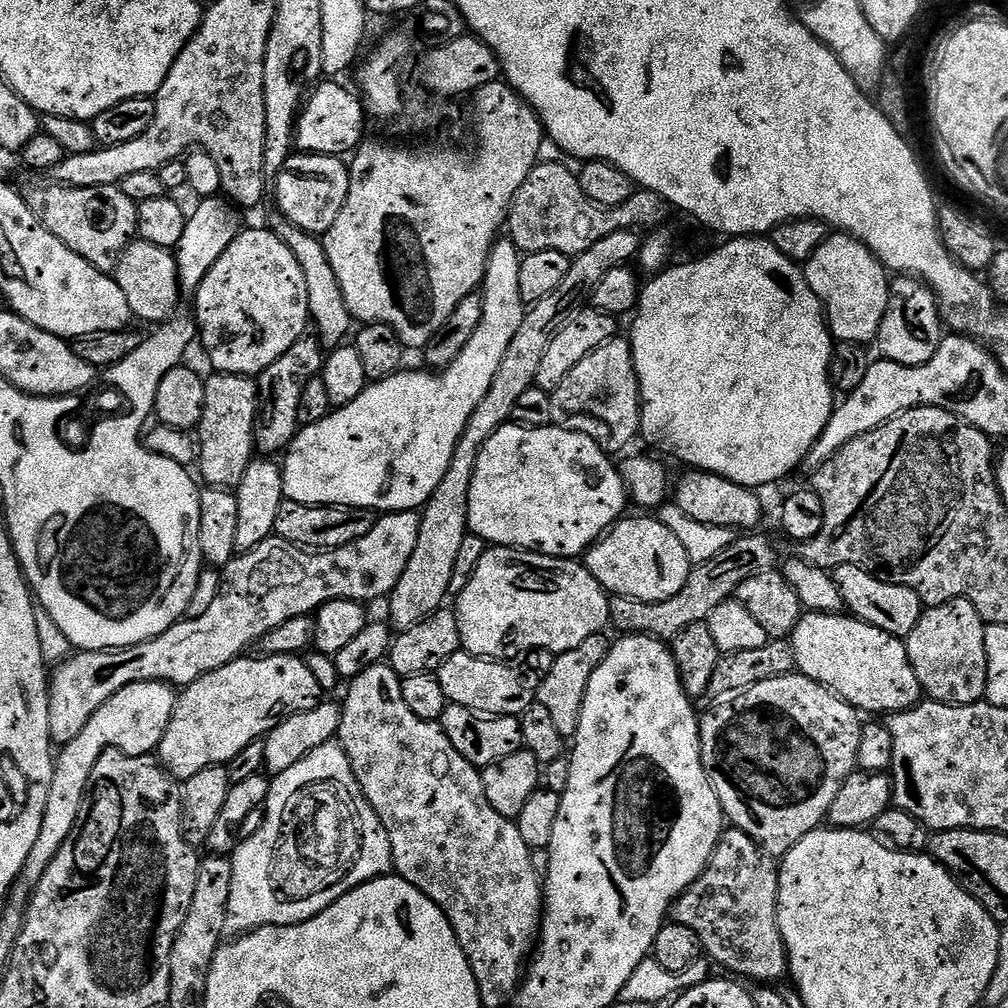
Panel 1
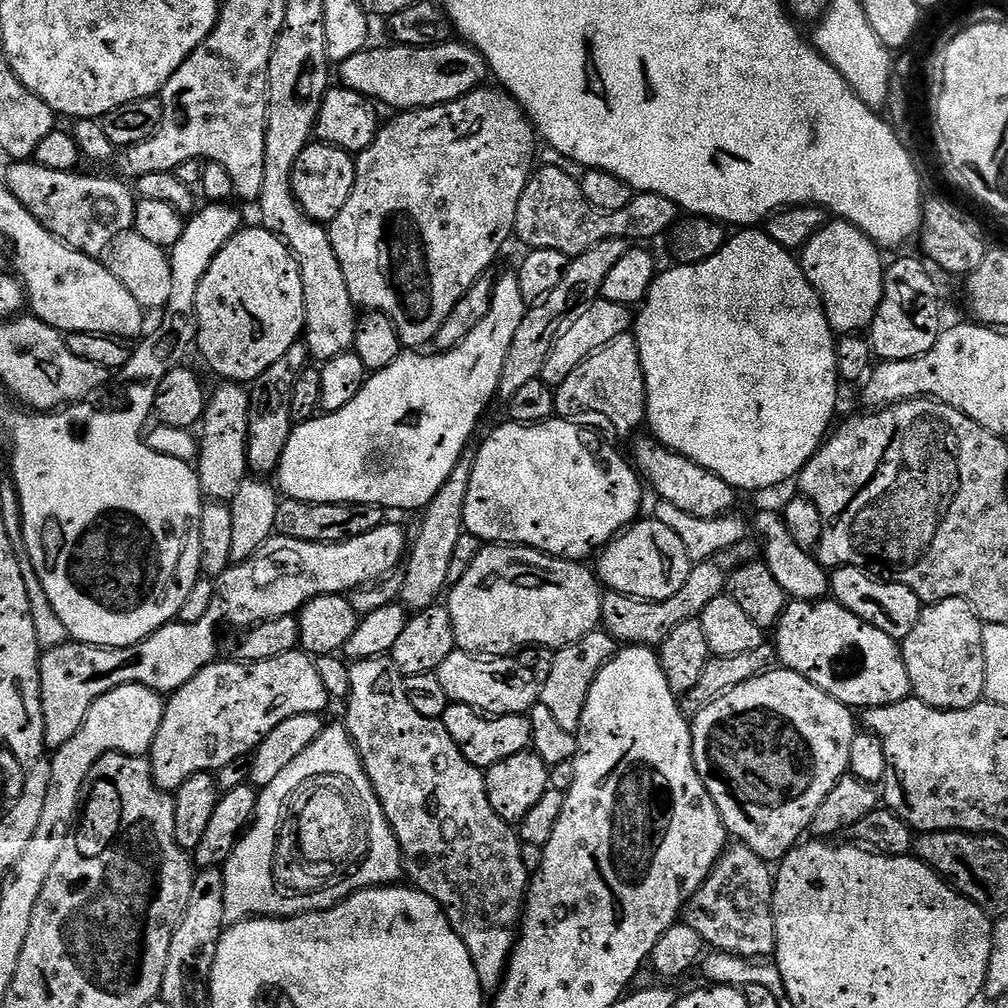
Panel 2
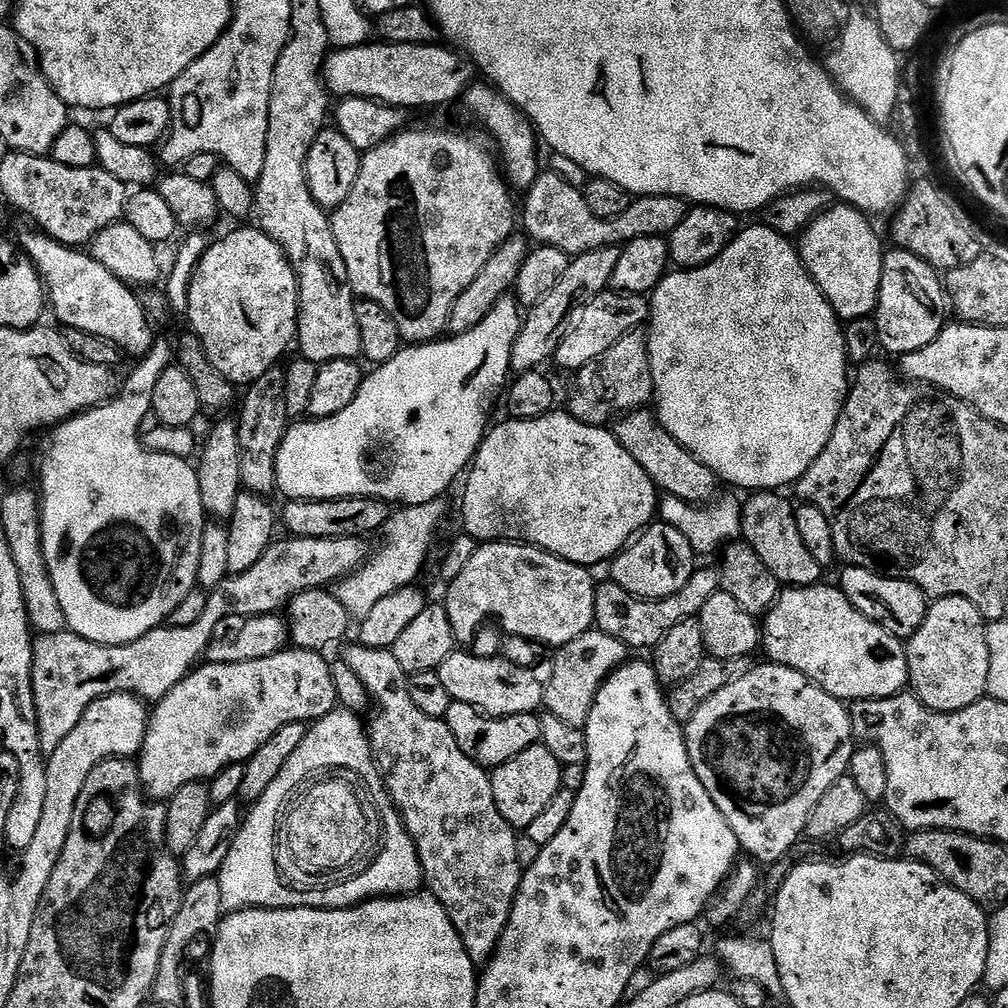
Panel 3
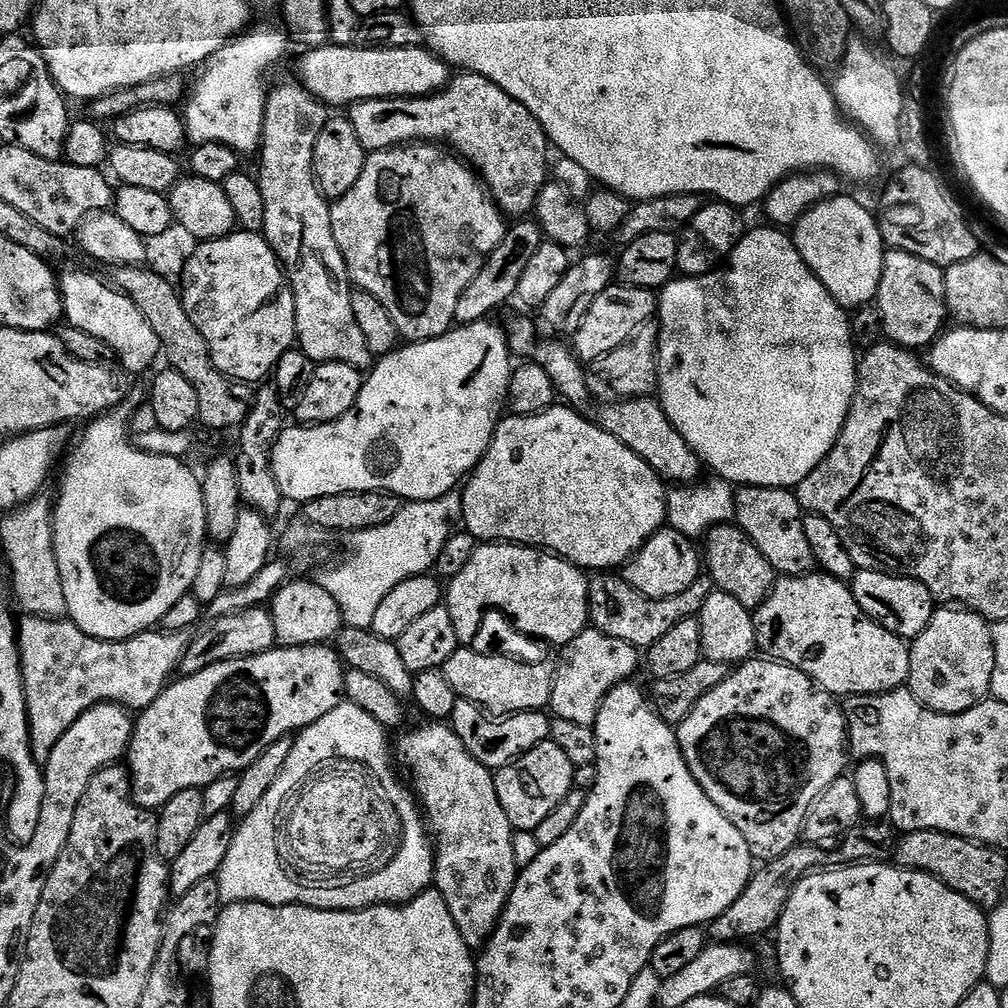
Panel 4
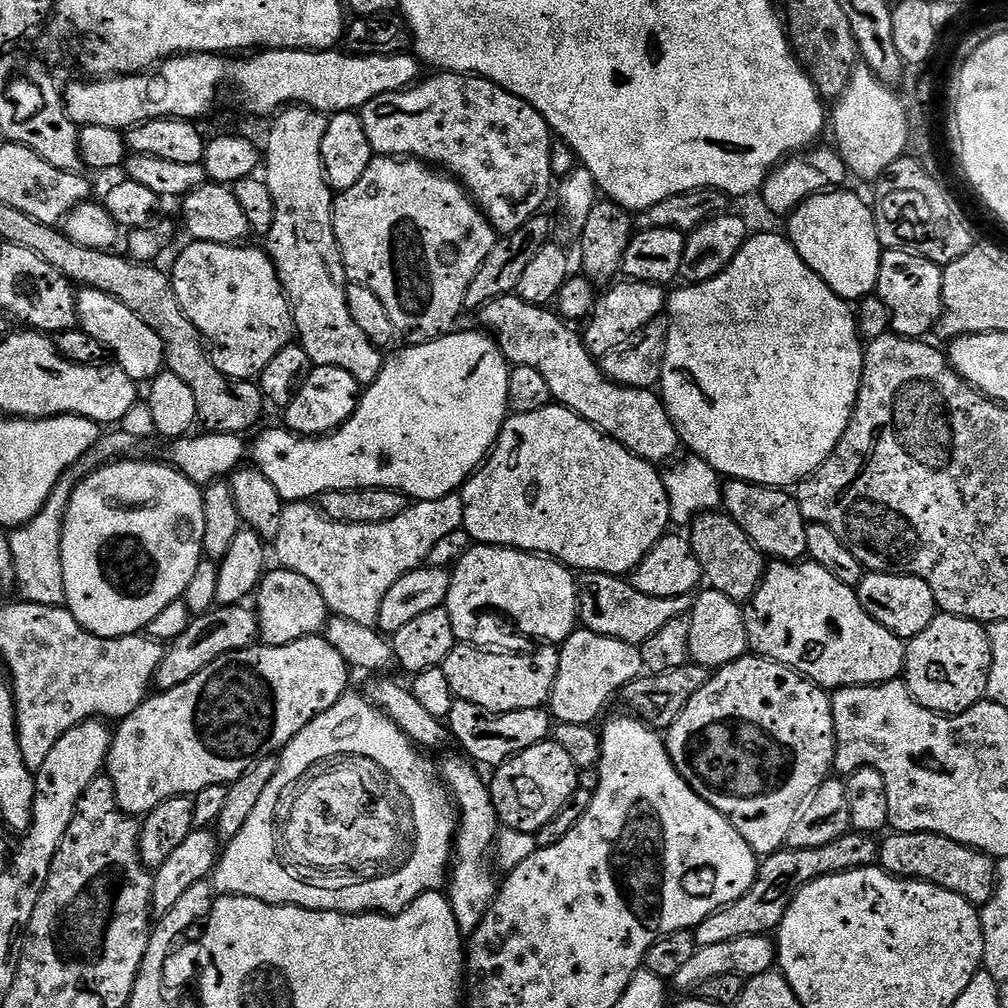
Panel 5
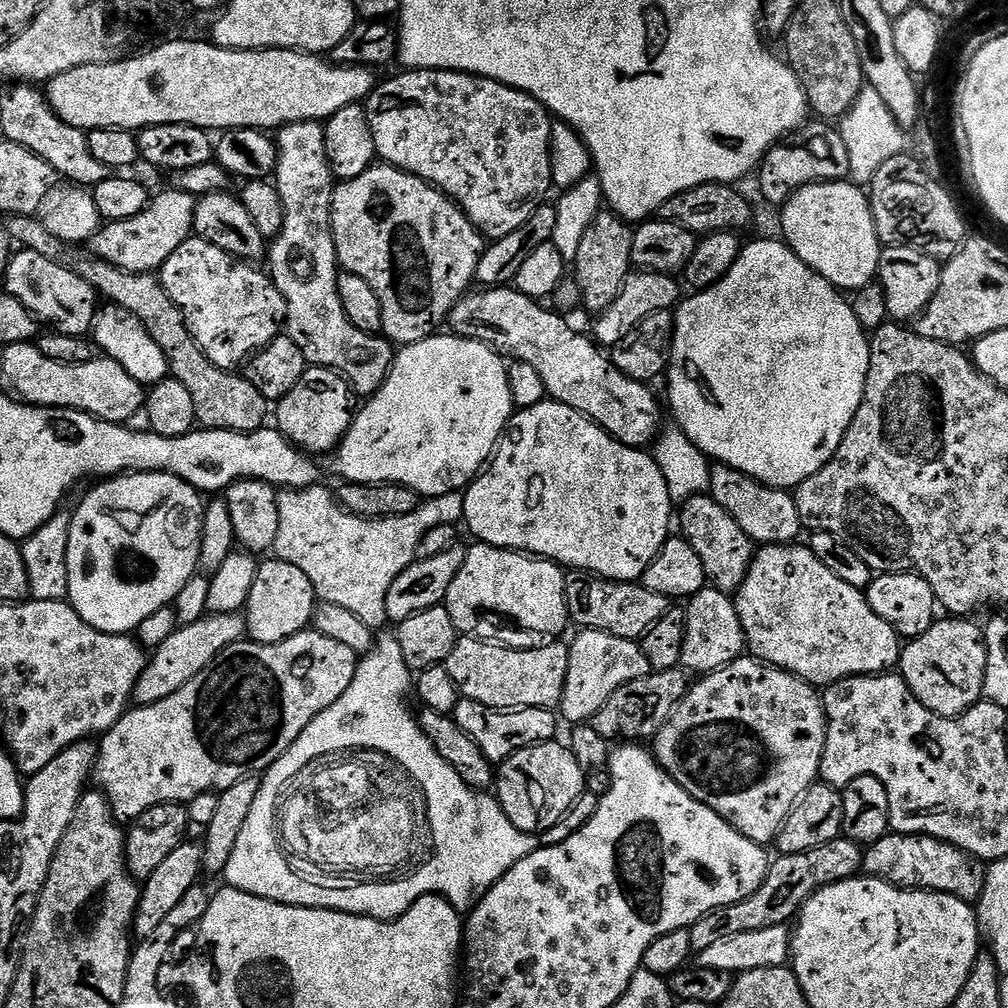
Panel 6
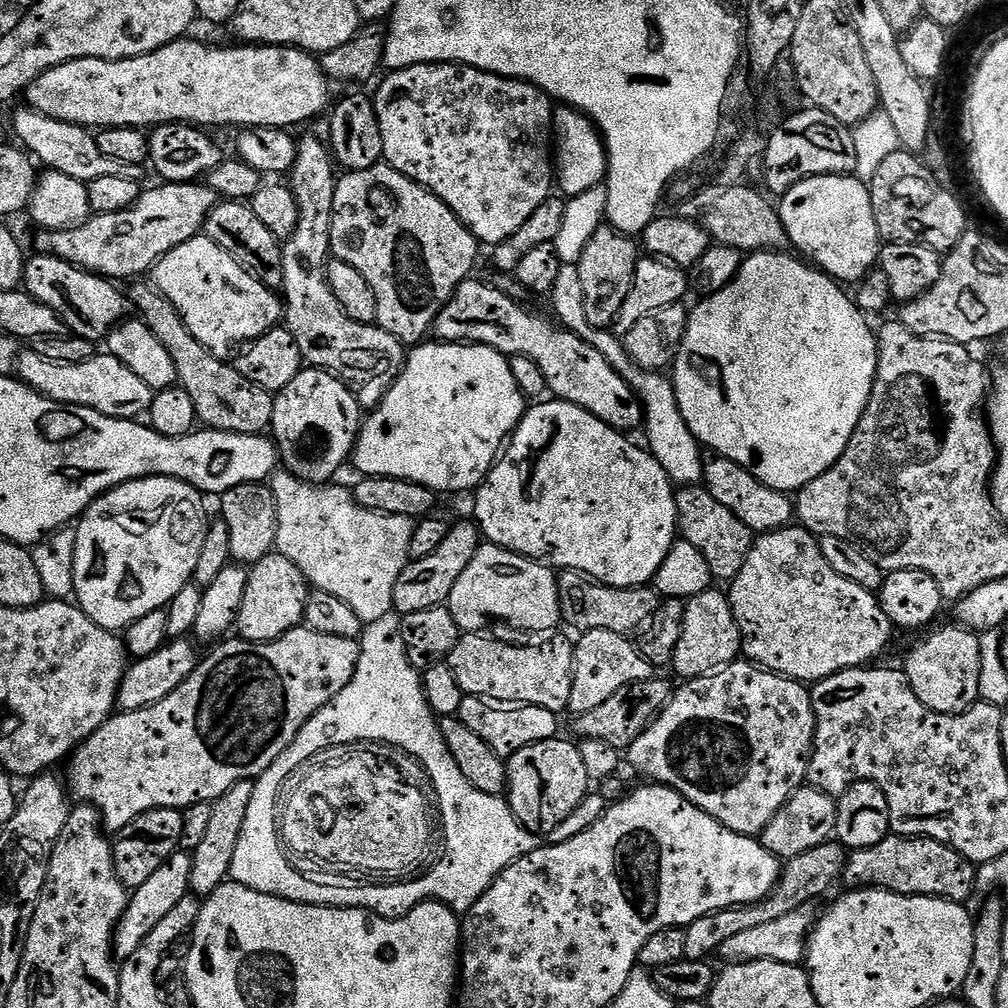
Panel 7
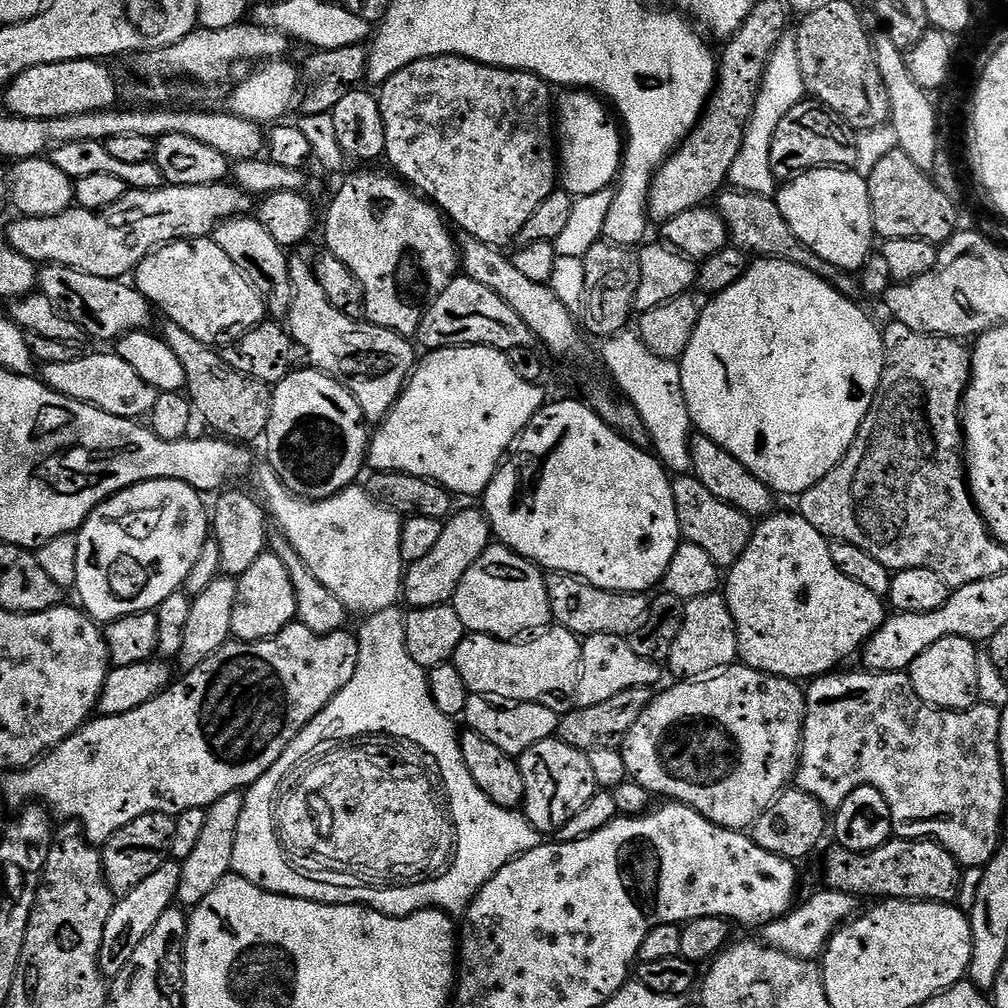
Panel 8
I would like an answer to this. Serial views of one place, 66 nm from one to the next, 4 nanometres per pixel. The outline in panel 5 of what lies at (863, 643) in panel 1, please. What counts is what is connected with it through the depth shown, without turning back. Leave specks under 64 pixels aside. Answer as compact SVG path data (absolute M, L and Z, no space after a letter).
M778 560L769 563L758 590L747 605L746 619L748 646L755 655L793 668L804 679L813 680L825 690L885 684L901 679L904 671L905 641L866 614L857 589L838 582L830 570L811 562Z

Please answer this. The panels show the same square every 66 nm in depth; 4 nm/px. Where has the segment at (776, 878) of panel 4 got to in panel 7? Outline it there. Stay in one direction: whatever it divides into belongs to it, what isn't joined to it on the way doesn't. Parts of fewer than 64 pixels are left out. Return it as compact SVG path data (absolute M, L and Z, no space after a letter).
M829 842L818 846L814 850L806 850L806 854L798 854L798 858L787 861L783 865L780 873L780 879L777 880L772 893L764 900L758 901L756 904L741 904L734 908L723 908L717 912L706 914L702 918L698 918L694 922L690 922L687 928L684 929L686 934L686 960L708 960L715 957L719 953L722 942L729 940L733 934L742 934L745 930L750 930L754 926L762 926L766 922L774 922L777 918L784 917L785 914L790 914L790 910L798 910L798 906L803 904L811 904L819 901L819 896L824 896L837 883L842 880L844 863L848 861L849 853L846 851L843 844L839 842Z

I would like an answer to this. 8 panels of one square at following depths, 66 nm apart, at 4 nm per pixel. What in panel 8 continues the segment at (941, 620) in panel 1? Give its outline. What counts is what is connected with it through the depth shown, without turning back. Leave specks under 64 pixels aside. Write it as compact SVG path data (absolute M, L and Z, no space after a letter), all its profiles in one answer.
M951 636L942 638L942 642L934 642L930 650L922 650L918 658L914 658L910 675L912 685L932 708L945 708L948 712L965 712L978 700L978 658L981 653L977 645L966 638Z

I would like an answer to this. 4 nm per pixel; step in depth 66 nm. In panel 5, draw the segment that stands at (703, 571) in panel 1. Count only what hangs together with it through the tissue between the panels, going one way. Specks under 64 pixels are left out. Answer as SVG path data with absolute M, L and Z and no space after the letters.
M605 572L583 573L576 585L576 593L580 607L578 620L583 627L589 628L594 634L618 638L637 646L646 642L646 638L658 634L666 622L689 615L694 603L692 596L654 598L650 594L642 594L642 590L638 590L627 579Z

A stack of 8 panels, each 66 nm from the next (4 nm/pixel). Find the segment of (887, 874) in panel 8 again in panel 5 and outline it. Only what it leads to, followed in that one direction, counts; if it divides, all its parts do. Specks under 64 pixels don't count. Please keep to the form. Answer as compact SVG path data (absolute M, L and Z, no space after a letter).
M898 832L880 840L879 867L901 880L924 880L942 886L977 906L989 904L996 893L998 864L993 857L933 832Z

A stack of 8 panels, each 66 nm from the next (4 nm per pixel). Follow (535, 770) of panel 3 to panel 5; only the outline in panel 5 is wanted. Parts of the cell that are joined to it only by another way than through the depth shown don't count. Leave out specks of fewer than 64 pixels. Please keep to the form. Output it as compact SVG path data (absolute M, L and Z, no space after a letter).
M555 739L543 740L541 744L522 750L511 760L499 765L490 776L490 791L496 807L499 823L514 832L536 833L550 822L570 802L580 782L580 772L570 762L570 754L558 746Z

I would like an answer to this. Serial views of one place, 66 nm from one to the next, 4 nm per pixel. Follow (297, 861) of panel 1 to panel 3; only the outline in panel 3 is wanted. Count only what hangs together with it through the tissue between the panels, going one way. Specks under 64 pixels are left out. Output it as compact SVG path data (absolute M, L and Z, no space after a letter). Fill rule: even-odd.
M337 710L326 714L321 720L315 721L308 728L306 738L302 738L302 746L298 746L298 750L294 750L294 754L290 754L290 762L286 762L286 766L282 766L282 774L278 774L278 778L274 778L274 782L270 782L266 794L262 794L262 798L251 805L252 813L249 816L247 813L243 817L240 832L230 846L230 854L226 854L226 862L218 873L218 879L222 886L222 906L225 913L241 912L243 908L352 908L366 900L407 896L415 893L421 887L422 873L417 854L410 854L410 870L404 870L406 866L400 862L394 864L392 862L394 848L390 850L390 854L386 854L387 828L376 835L372 832L362 832L362 820L358 820L358 816L356 816L354 798L344 794L346 792L344 788L324 786L324 784L304 784L304 780L308 780L308 772L316 771L316 768L350 767L353 771L361 771L362 773L352 780L352 790L356 790L356 782L362 782L362 786L366 788L366 796L368 796L368 804L364 804L364 806L385 804L389 800L380 779L380 773L377 772L375 763L370 759L372 748L368 744L365 723L362 720L360 722L360 720L361 717L355 712ZM300 794L306 798L306 802L300 802ZM342 800L344 800L344 804L342 804ZM290 802L300 802L300 828L304 828L304 832L362 832L362 848L348 862L340 864L340 866L350 864L350 868L352 868L348 884L344 884L340 888L336 886L330 890L326 888L322 892L308 892L306 896L302 896L302 892L298 892L298 890L296 892L286 890L284 882L288 882L290 872L294 872L292 868L300 868L300 874L304 874L304 862L290 864L290 860L294 860L296 852L294 852L294 848L290 850L290 842L284 836L284 826L292 826L292 818L294 818L294 814L290 814ZM356 872L364 874L364 876L352 882L352 876L356 876Z

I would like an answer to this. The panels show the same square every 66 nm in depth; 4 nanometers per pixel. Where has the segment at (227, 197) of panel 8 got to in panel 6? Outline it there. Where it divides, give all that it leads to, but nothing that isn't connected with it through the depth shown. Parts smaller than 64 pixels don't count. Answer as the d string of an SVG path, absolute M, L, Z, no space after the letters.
M175 190L164 192L161 196L153 195L142 214L105 223L99 232L93 234L90 251L92 255L127 272L155 273L164 265L166 258L170 258L170 254L174 254L174 250L178 250L178 246L193 235L196 201L197 197Z

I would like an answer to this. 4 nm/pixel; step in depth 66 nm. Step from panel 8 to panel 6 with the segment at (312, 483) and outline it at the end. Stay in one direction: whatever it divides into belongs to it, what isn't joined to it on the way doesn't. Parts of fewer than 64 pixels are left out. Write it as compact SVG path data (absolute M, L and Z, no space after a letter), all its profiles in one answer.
M309 367L302 374L298 386L281 398L274 408L275 427L301 452L320 458L323 452L337 451L344 435L350 430L354 415L354 392L347 380L331 368Z

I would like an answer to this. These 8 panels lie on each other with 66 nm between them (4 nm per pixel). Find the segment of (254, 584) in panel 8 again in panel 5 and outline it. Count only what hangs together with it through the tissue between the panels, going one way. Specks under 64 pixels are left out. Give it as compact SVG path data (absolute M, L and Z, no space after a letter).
M279 566L273 569L273 572L272 569L265 571L254 593L254 611L260 623L259 639L267 646L286 646L307 636L321 635L330 613L318 586L302 578L302 574L294 574L294 570Z

